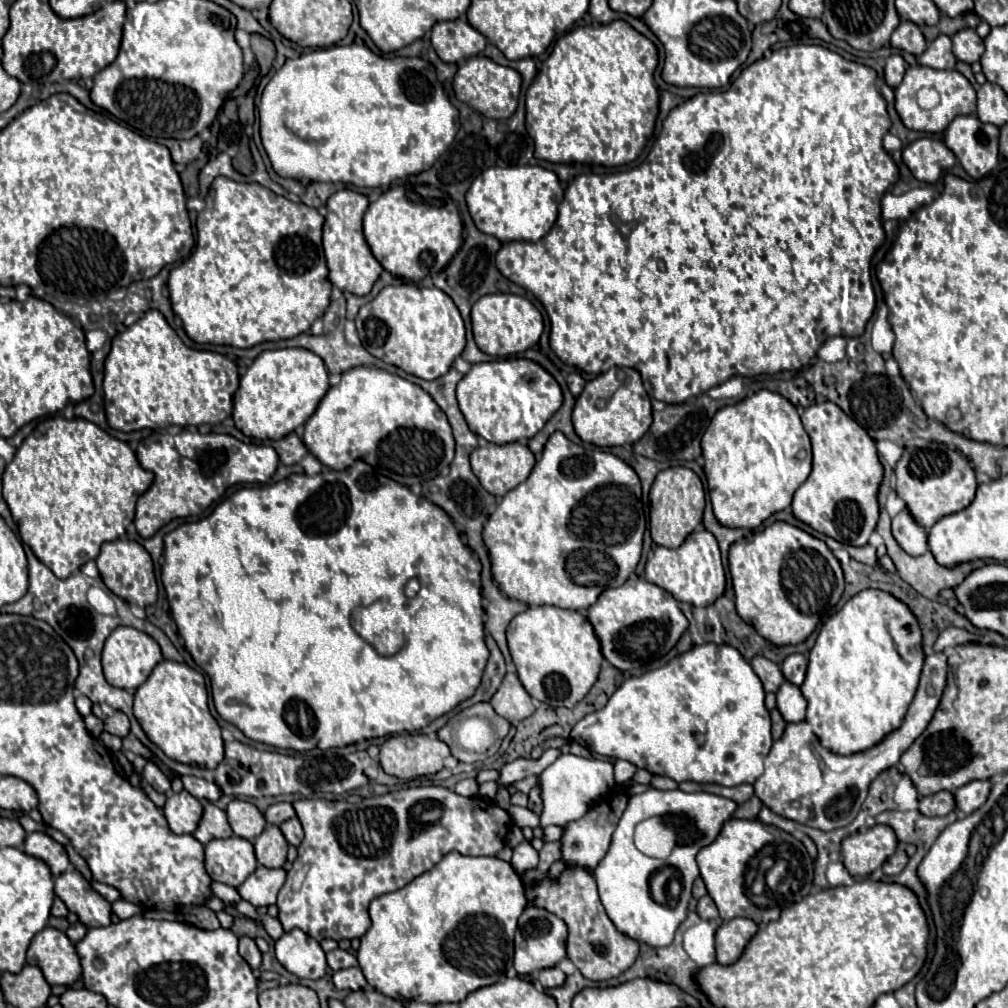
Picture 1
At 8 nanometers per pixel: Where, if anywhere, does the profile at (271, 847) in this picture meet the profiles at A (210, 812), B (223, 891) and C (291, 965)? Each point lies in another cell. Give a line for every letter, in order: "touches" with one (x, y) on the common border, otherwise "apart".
A: apart
B: apart
C: apart

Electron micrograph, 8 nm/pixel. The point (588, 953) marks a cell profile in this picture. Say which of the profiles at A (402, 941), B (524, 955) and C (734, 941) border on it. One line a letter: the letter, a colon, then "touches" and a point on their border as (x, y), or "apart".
A: touches (524, 892)
B: touches (557, 917)
C: apart

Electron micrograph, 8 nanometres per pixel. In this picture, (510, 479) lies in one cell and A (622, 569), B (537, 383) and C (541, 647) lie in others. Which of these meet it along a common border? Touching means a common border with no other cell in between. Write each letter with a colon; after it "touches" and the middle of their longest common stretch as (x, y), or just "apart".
A: touches (522, 481)
B: touches (504, 443)
C: apart

